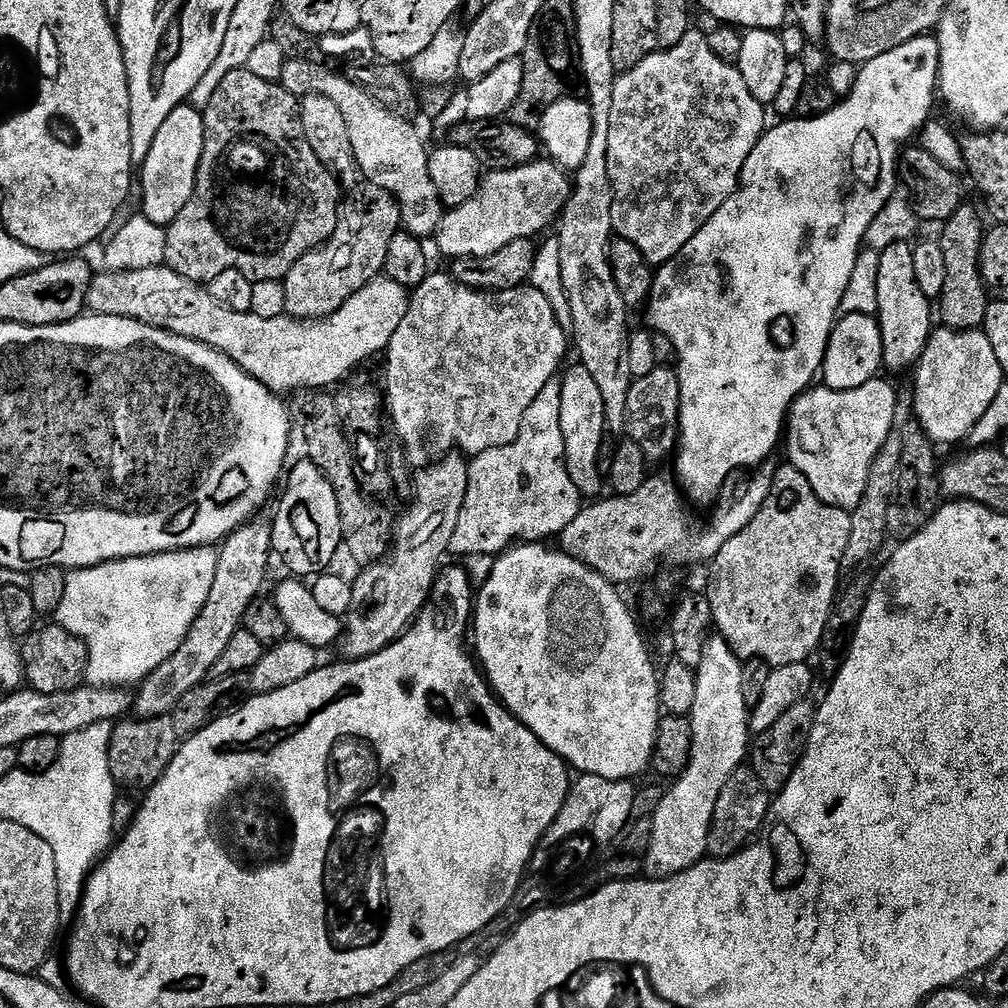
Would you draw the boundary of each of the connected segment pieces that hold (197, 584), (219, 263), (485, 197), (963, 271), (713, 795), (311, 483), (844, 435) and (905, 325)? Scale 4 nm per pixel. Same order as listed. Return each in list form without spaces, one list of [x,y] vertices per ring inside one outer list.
[[[187,548],[181,552],[163,552],[153,556],[139,556],[125,560],[111,560],[95,564],[92,568],[78,568],[68,572],[66,598],[58,606],[55,619],[61,628],[70,630],[86,646],[88,669],[85,681],[93,688],[118,688],[139,685],[166,658],[170,658],[182,646],[190,626],[198,618],[206,598],[210,598],[210,586],[214,586],[217,549]]]
[[[247,67],[239,68],[226,74],[226,78],[222,78],[222,82],[218,82],[218,90],[214,90],[214,98],[210,98],[210,102],[202,111],[204,113],[204,153],[198,170],[196,189],[190,202],[186,202],[186,206],[182,206],[182,214],[178,214],[178,218],[173,224],[167,225],[164,264],[173,268],[178,274],[182,274],[182,278],[190,278],[195,284],[207,285],[214,278],[218,278],[218,274],[222,274],[222,270],[231,268],[246,274],[246,278],[250,278],[253,282],[258,280],[283,281],[288,271],[303,255],[327,245],[333,239],[335,228],[338,226],[339,212],[342,209],[341,185],[338,180],[338,185],[336,185],[335,178],[328,173],[331,172],[329,165],[323,164],[318,158],[318,154],[314,154],[314,150],[306,138],[306,130],[300,121],[300,105],[297,97],[291,96],[284,89],[283,83],[258,78],[258,74],[254,74]]]
[[[537,158],[531,164],[510,170],[489,171],[481,179],[479,190],[462,207],[445,211],[440,227],[434,233],[434,241],[440,247],[441,254],[452,256],[453,261],[477,260],[490,254],[498,254],[498,250],[502,250],[502,246],[510,246],[510,242],[536,238],[543,228],[548,228],[551,224],[553,227],[572,196],[573,187],[569,173],[547,158]]]
[[[961,206],[961,208],[959,208],[958,211],[955,212],[955,214],[951,216],[943,225],[944,233],[939,233],[938,236],[940,245],[942,246],[942,255],[946,257],[946,286],[944,287],[944,292],[941,294],[938,301],[938,307],[940,307],[940,314],[938,310],[938,316],[941,316],[941,318],[944,319],[941,320],[943,327],[950,328],[953,332],[970,332],[979,329],[981,325],[983,325],[984,319],[986,318],[986,310],[988,309],[990,303],[989,289],[986,287],[984,279],[980,277],[980,251],[982,250],[982,242],[984,241],[986,235],[986,224],[983,224],[983,222],[980,221],[980,216],[974,209],[968,207],[969,206]]]
[[[713,634],[708,637],[706,642],[706,650],[702,654],[702,662],[695,668],[696,674],[696,689],[694,690],[694,706],[690,713],[690,727],[692,730],[692,749],[688,755],[688,764],[684,767],[683,772],[671,781],[672,789],[669,787],[664,793],[661,804],[657,806],[657,810],[651,816],[652,833],[650,834],[650,846],[646,849],[642,857],[642,868],[651,879],[665,880],[674,874],[682,874],[682,870],[690,870],[690,866],[697,864],[699,860],[705,859],[708,856],[707,836],[710,834],[711,819],[714,818],[714,808],[717,805],[718,796],[723,788],[727,786],[728,780],[738,771],[739,768],[749,759],[750,756],[750,729],[748,726],[748,718],[750,715],[750,706],[746,702],[746,698],[742,698],[742,670],[744,669],[742,661],[735,656],[730,650],[730,646],[718,634]]]
[[[301,458],[293,468],[291,465],[283,488],[279,493],[280,505],[274,511],[272,522],[273,553],[292,571],[289,573],[293,577],[315,578],[331,569],[328,567],[336,551],[342,548],[342,518],[338,514],[334,486],[330,486],[326,474],[322,474],[312,460]]]
[[[883,378],[866,382],[854,390],[813,386],[788,409],[786,421],[787,463],[810,482],[812,493],[824,504],[851,510],[862,502],[870,466],[878,450],[894,430],[898,392]]]
[[[910,242],[894,243],[880,253],[877,295],[876,317],[882,330],[883,367],[894,372],[909,371],[920,359],[934,328],[931,303],[919,289],[918,278],[915,277],[913,245]]]

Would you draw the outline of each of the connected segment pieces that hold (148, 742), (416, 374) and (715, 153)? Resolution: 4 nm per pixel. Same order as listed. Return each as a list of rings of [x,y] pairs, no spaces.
[[[156,716],[153,720],[121,719],[110,738],[110,774],[121,789],[133,788],[143,793],[160,781],[176,756],[177,747],[178,737],[168,716]]]
[[[447,271],[436,272],[423,280],[411,293],[406,310],[406,318],[402,318],[402,326],[394,330],[394,338],[390,338],[386,349],[388,356],[388,388],[386,387],[386,412],[392,415],[392,424],[396,427],[396,436],[404,447],[404,456],[412,470],[429,468],[437,464],[443,456],[460,453],[471,458],[483,452],[494,452],[497,448],[506,446],[518,438],[518,430],[522,430],[522,418],[526,410],[542,394],[547,384],[553,383],[556,371],[564,360],[564,354],[570,348],[570,340],[566,335],[565,325],[556,316],[556,311],[540,291],[531,286],[521,286],[502,290],[501,292],[478,292],[474,288],[467,288],[465,284],[458,283]]]
[[[689,30],[686,38],[682,38],[682,42],[678,42],[678,46],[673,48],[665,48],[652,52],[642,62],[638,62],[638,66],[634,66],[634,70],[629,72],[621,72],[617,75],[616,85],[614,86],[614,106],[610,106],[610,142],[608,143],[608,173],[612,179],[612,231],[617,237],[626,242],[634,242],[634,246],[638,246],[638,250],[643,254],[648,263],[653,266],[659,266],[673,260],[675,256],[681,252],[686,246],[686,242],[690,242],[690,238],[694,238],[694,234],[698,234],[698,230],[704,225],[709,218],[711,218],[722,207],[728,199],[736,193],[737,188],[740,187],[740,175],[746,166],[746,158],[750,158],[750,154],[754,150],[754,146],[760,141],[761,136],[766,131],[766,123],[764,124],[764,112],[766,112],[765,105],[758,102],[758,98],[754,98],[754,94],[750,94],[750,90],[746,90],[746,78],[742,78],[739,67],[735,63],[718,58],[718,54],[714,54],[714,50],[710,50],[710,42],[707,35],[699,30]]]

